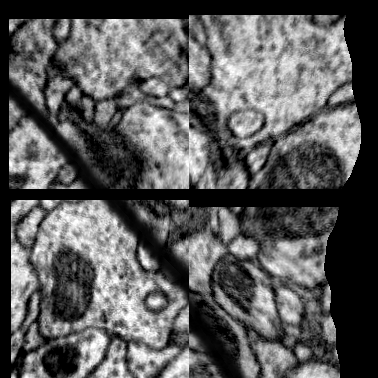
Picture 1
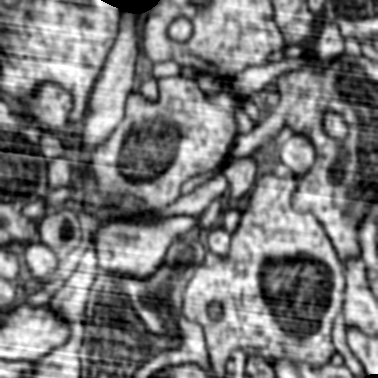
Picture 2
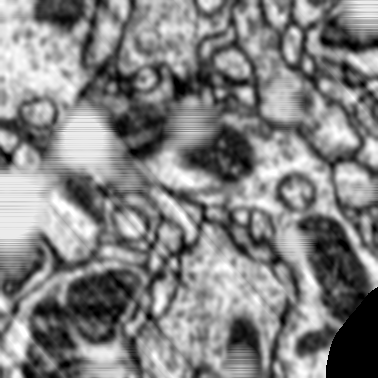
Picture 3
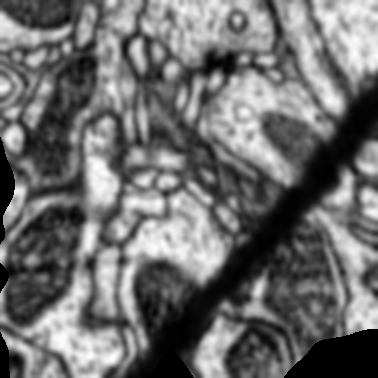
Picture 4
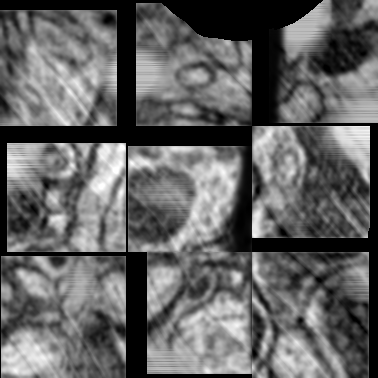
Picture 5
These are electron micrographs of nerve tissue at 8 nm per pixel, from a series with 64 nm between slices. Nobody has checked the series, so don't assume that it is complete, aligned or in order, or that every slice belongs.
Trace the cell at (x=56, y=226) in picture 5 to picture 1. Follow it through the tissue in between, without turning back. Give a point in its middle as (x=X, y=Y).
(x=230, y=180)

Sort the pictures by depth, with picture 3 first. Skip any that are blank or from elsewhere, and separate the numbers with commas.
3, 1, 4, 2, 5

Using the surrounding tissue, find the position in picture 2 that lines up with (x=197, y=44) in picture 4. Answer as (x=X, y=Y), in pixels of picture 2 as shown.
(x=224, y=53)

